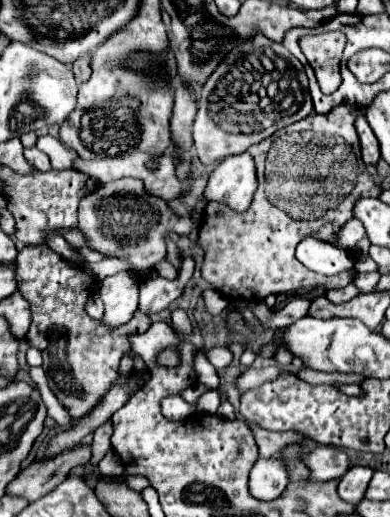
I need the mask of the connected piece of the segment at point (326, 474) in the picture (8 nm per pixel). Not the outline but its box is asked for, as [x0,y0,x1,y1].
[304,445,350,481]

